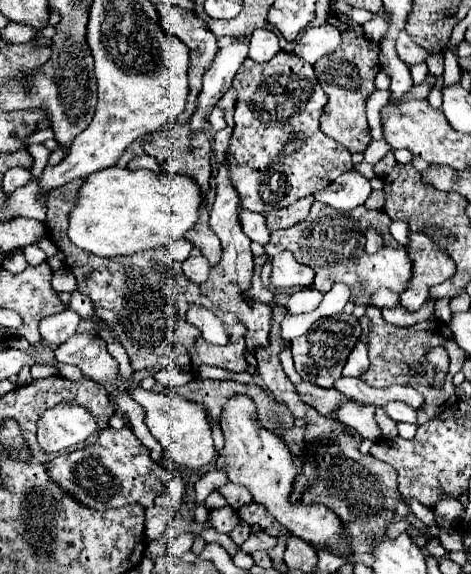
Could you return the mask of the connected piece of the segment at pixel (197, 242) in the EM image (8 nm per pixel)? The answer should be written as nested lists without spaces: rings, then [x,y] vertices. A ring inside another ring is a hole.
[[[201,209],[201,221],[197,221],[197,225],[189,231],[187,239],[191,241],[193,247],[201,251],[201,255],[209,261],[211,267],[215,267],[221,261],[223,247],[221,247],[219,237],[209,227],[209,213],[205,209]]]

